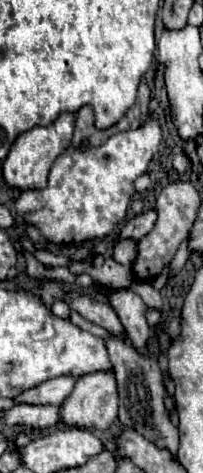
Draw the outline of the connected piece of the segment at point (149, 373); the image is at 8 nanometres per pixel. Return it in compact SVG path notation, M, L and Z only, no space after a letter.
M108 336L106 348L110 354L110 362L114 366L116 382L118 382L118 394L120 394L120 422L128 428L134 428L144 438L152 440L154 444L168 448L172 454L178 450L178 428L170 422L166 408L164 408L164 396L166 388L162 384L162 372L158 374L158 362L150 356L140 354L134 350L130 342L118 340Z

